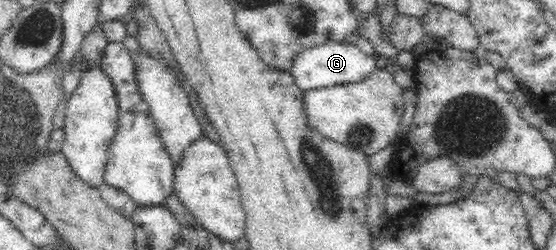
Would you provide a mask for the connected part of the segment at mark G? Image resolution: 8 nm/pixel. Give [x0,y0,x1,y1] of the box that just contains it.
[290,40,377,91]

